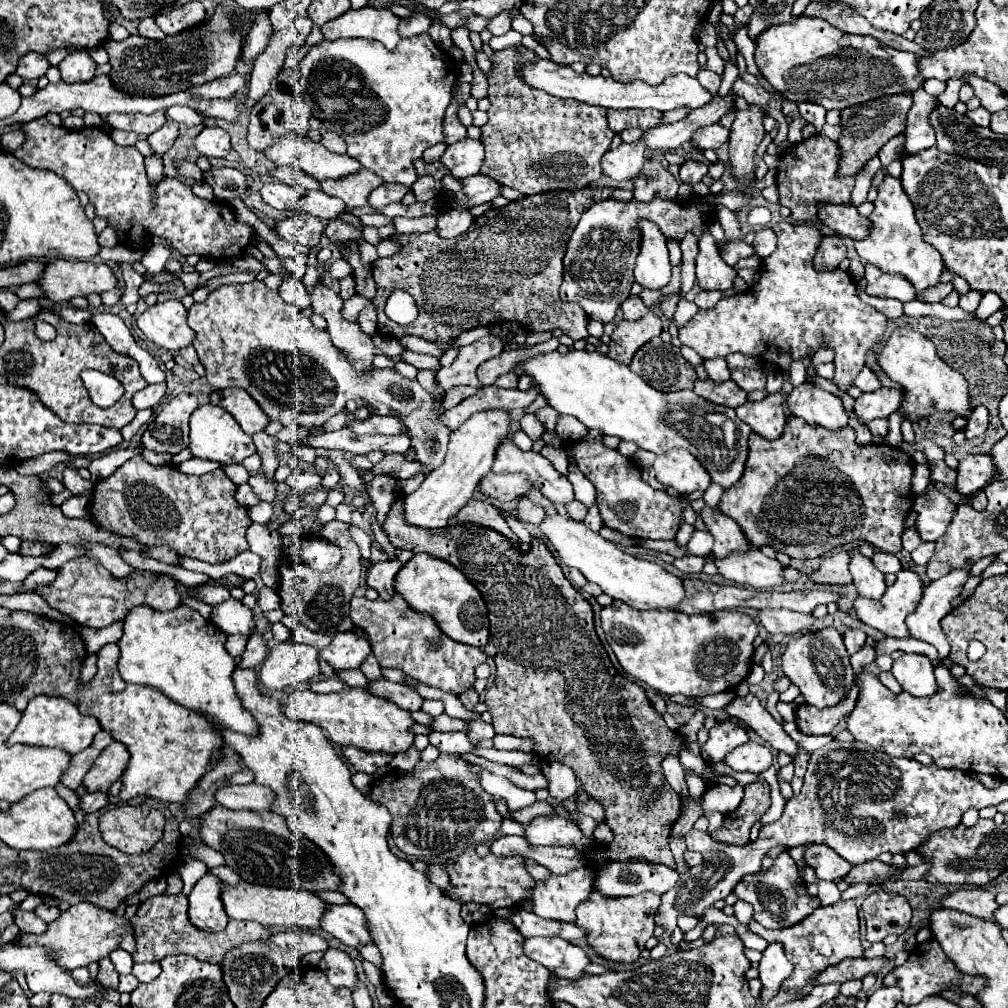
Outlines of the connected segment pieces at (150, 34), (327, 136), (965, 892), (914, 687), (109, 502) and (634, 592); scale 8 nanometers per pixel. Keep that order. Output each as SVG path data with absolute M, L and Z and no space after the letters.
M154 17L142 19L142 21L138 23L138 35L148 37L148 39L162 39L162 37L164 37L164 33L162 33L162 29L156 25Z
M332 131L324 133L320 143L322 143L326 149L334 151L334 153L346 153L346 145L344 145L344 141L342 141L342 139L340 139L336 133L332 133Z
M958 889L942 897L940 907L964 911L982 919L994 919L992 913L998 907L998 903L996 903L996 895L986 889Z
M908 653L902 655L892 665L892 675L902 685L904 691L924 697L934 695L936 681L934 681L934 663L920 653Z
M136 455L132 457L130 461L126 461L122 467L118 467L110 477L102 479L96 483L94 487L94 519L100 523L102 529L110 529L110 533L116 533L116 535L124 535L124 537L132 537L136 539L138 543L146 545L146 547L156 547L156 545L168 545L170 549L174 549L178 555L182 557L194 557L194 559L200 559L200 561L208 561L208 563L226 563L226 561L232 561L236 555L240 555L242 551L248 551L248 541L246 541L246 529L252 525L252 519L248 515L248 505L240 505L236 501L236 485L226 477L226 473L222 469L216 469L212 473L206 473L206 475L184 475L180 471L176 471L172 465L150 465L142 455Z
M548 515L542 525L542 535L550 539L552 547L558 551L560 559L568 567L576 567L584 577L602 587L612 599L624 601L634 609L676 609L686 599L686 589L682 579L668 573L658 563L632 557L618 549L614 543L602 539L598 533L588 529L582 521L574 521L562 515Z

